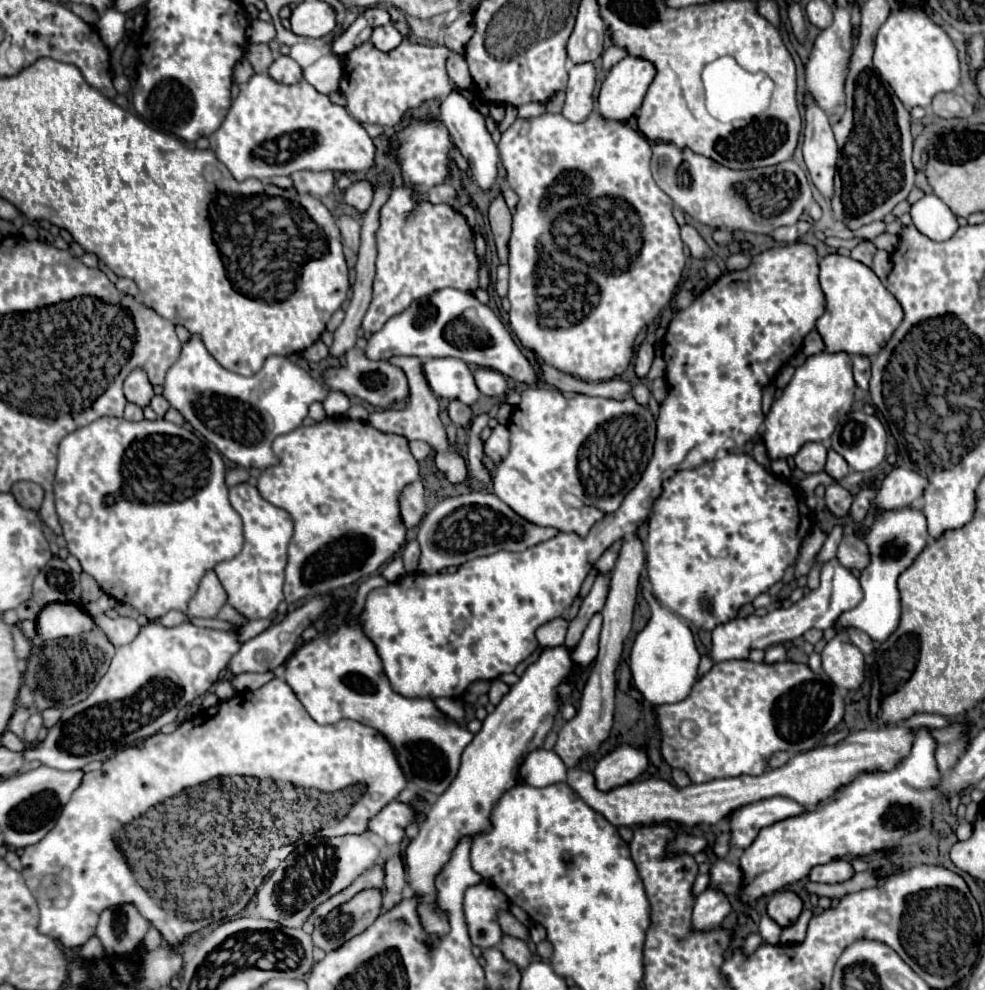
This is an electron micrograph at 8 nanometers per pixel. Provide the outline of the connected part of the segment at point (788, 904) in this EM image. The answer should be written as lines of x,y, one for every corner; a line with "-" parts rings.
775,892
767,904
767,914
781,926
793,924
803,910
803,902
795,892

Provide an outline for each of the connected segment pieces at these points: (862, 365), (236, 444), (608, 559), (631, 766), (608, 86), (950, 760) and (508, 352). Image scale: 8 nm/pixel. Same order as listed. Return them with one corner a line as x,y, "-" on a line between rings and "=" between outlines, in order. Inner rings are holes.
859,356
859,366
853,366
853,376
859,388
867,390
869,388
869,378
871,378
871,366
867,356
=
191,336
191,340
187,344
183,344
181,356
177,358
177,362
169,368
167,378
165,378
165,392
163,396
169,400
169,404
173,408
177,408
185,420
211,444
217,446
217,450
227,456
231,462
243,466
243,468
267,468
277,464
277,458
271,450
271,444
277,436
287,434
291,430
295,430
297,426
301,426
303,418
307,416
307,408
313,402
323,402
327,398
329,390
323,388
315,378
311,378
303,368
299,368
297,364
289,362
285,356
269,356
265,366
253,374
253,376
241,376
235,374
227,368
223,368
221,364
217,364
217,360
207,352
205,344
201,342
199,336
-
261,380
269,380
273,384
273,388
259,398
259,382
=
615,542
615,544
611,544
603,554
601,554
601,558
599,558
599,562
595,562
595,570
597,570
597,574
607,574
611,568
613,568
613,564
615,564
615,560
617,560
617,556
619,556
619,548
621,548
621,544
619,542
=
621,744
597,762
597,766
593,770
597,788
611,790
621,784
629,784
641,772
645,772
647,764
649,764
649,758
647,758
645,748
=
623,58
609,70
599,92
597,110
609,120
629,120
639,110
653,78
655,66
647,58
=
951,724
947,730
933,730
933,736
937,740
937,764
939,770
945,772
951,766
955,766
957,758
965,752
967,746
967,736
965,736
965,728
=
443,288
431,294
421,304
411,304
405,312
393,316
379,332
375,332
365,346
365,356
369,360
387,360
391,356
419,356
419,358
459,358
467,364
485,366
511,376
519,382
533,384
537,374
529,360
521,354
507,328
483,306
473,294

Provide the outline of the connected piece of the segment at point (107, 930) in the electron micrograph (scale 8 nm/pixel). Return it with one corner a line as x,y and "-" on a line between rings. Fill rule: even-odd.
119,904
101,912
97,936
103,942
105,954
121,958
137,950
149,926
151,924
139,914
133,904

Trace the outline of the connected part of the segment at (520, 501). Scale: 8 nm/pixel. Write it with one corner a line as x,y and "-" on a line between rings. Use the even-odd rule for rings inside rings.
553,386
523,390
521,402
515,406
507,428
511,432
511,452
493,474
495,496
521,518
537,526
553,526
561,532
577,532
579,536
585,536
597,520
621,506
625,494
639,482
647,462
651,460
655,442
655,418
651,410
637,404
633,396
625,400
585,394
565,396
-
563,490
579,496
585,506
567,506
559,498
559,492

